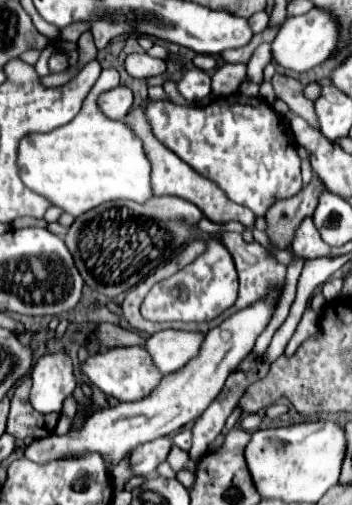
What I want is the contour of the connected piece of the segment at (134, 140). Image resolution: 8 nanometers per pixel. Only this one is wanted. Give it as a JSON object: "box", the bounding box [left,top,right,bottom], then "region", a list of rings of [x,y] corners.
{"box":[17,69,153,217],"region":[[[103,69],[79,115],[71,123],[51,133],[25,135],[19,143],[17,163],[25,187],[43,195],[51,205],[73,217],[79,217],[105,201],[131,199],[145,203],[153,195],[149,161],[143,153],[141,139],[123,121],[107,119],[97,107],[97,95],[119,84],[120,76],[115,69]]]}

